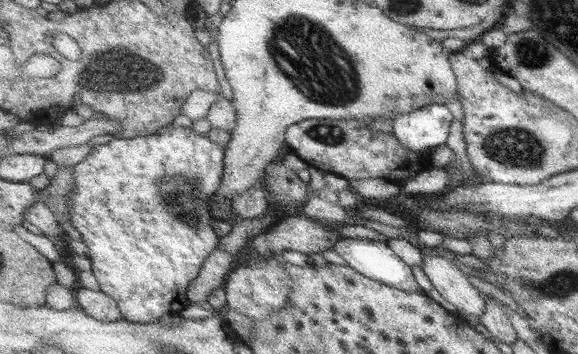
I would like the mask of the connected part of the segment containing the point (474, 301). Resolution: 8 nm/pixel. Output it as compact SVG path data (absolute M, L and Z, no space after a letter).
M425 255L421 268L438 293L455 306L457 312L475 315L480 320L487 310L485 298L457 264L443 256Z

